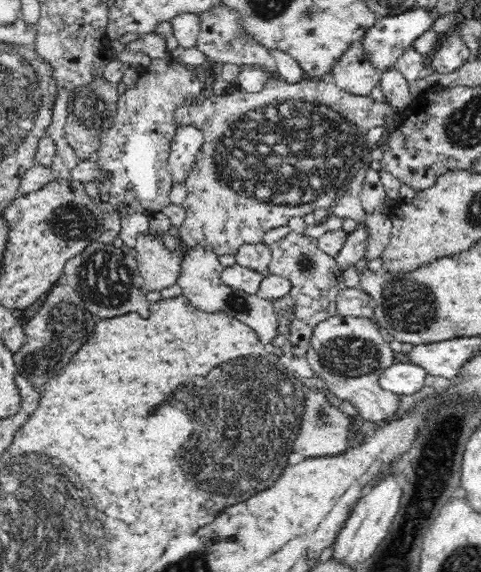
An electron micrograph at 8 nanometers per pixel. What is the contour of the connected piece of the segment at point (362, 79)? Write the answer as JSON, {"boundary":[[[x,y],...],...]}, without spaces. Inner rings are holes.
{"boundary":[[[355,40],[332,62],[328,79],[344,91],[349,91],[349,93],[369,95],[371,89],[379,84],[382,71],[377,65],[373,65],[373,61],[369,59],[365,46],[363,46],[363,40]]]}

